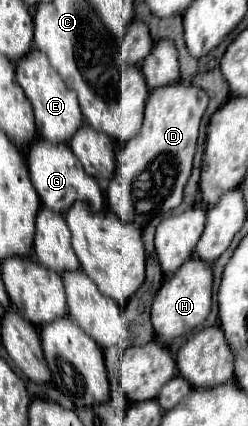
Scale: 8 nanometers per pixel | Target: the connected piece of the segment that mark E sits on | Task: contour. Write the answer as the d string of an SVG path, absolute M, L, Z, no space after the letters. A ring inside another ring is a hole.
M36 47L24 55L18 65L16 65L16 81L20 83L20 87L24 89L26 97L30 99L32 107L34 107L34 117L36 117L36 129L38 135L50 143L66 143L72 139L74 131L78 131L78 127L82 125L82 111L78 107L76 95L74 91L70 91L66 87L66 83L62 83L62 77L58 75L58 71L54 71L54 67L50 67L46 55L42 55L42 51L38 51Z

